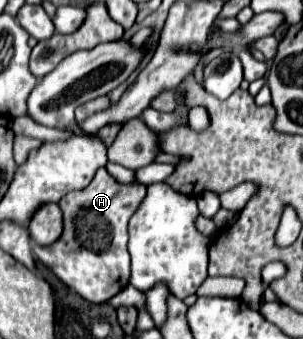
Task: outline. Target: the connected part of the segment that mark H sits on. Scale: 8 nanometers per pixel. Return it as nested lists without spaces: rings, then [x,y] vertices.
[[[101,167],[85,189],[67,193],[67,197],[59,201],[65,223],[63,237],[55,245],[35,247],[35,255],[85,301],[97,305],[107,303],[129,283],[127,223],[143,199],[143,185],[121,185],[107,173],[105,167]]]

